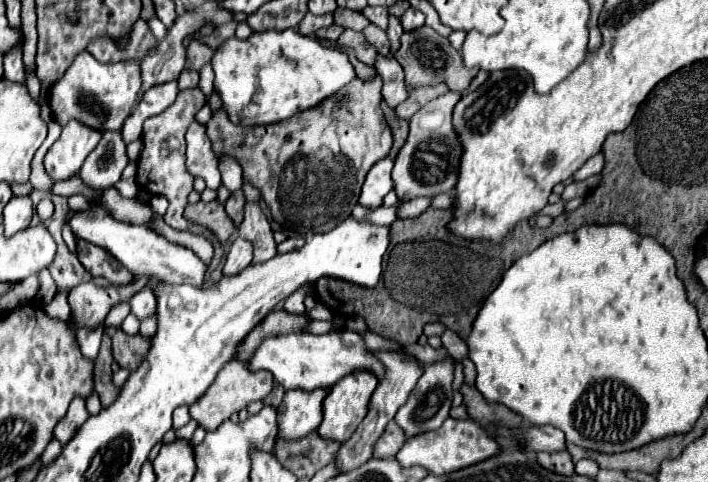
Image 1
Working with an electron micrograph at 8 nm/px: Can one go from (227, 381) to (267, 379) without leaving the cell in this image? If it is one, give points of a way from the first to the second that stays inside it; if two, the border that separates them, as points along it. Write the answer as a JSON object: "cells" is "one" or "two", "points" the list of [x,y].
{"cells":"one","points":[[247,383]]}

